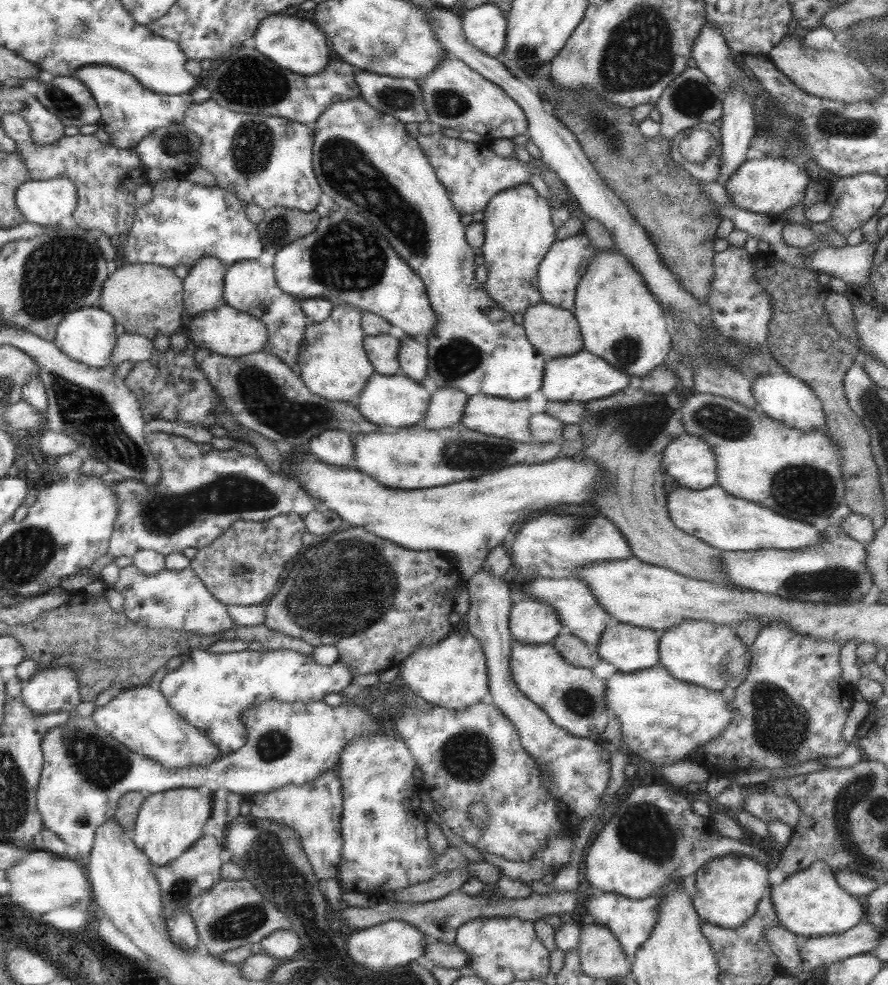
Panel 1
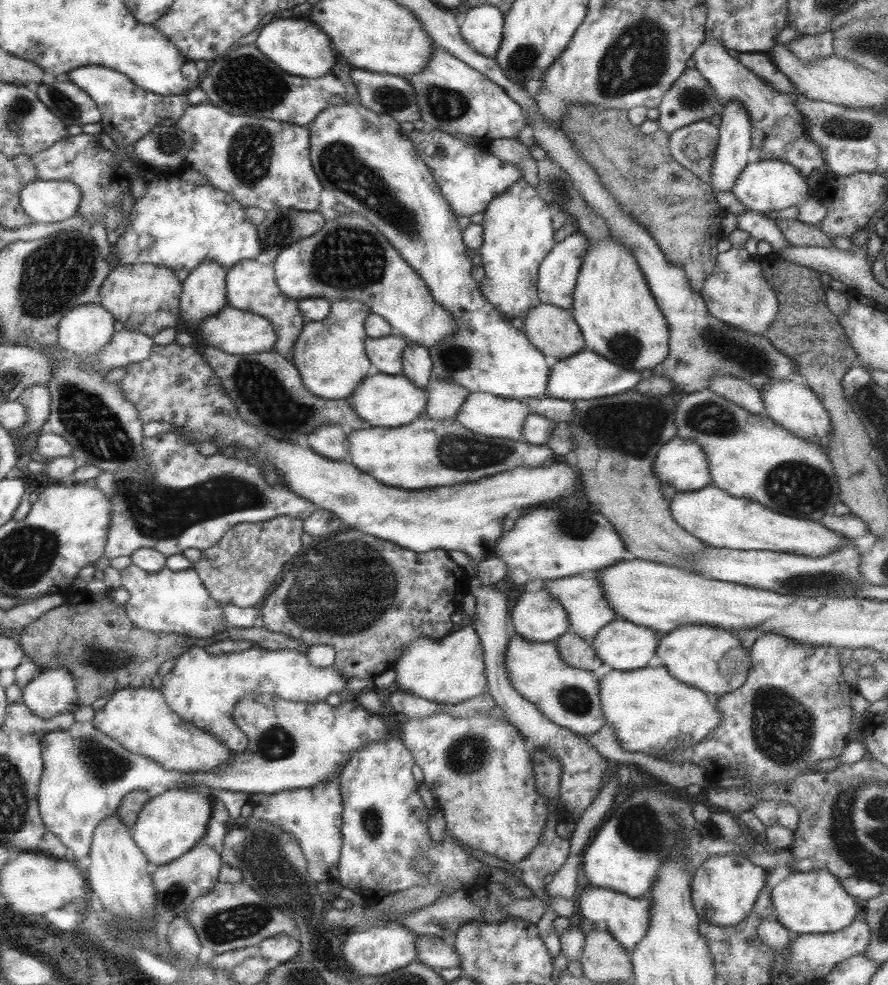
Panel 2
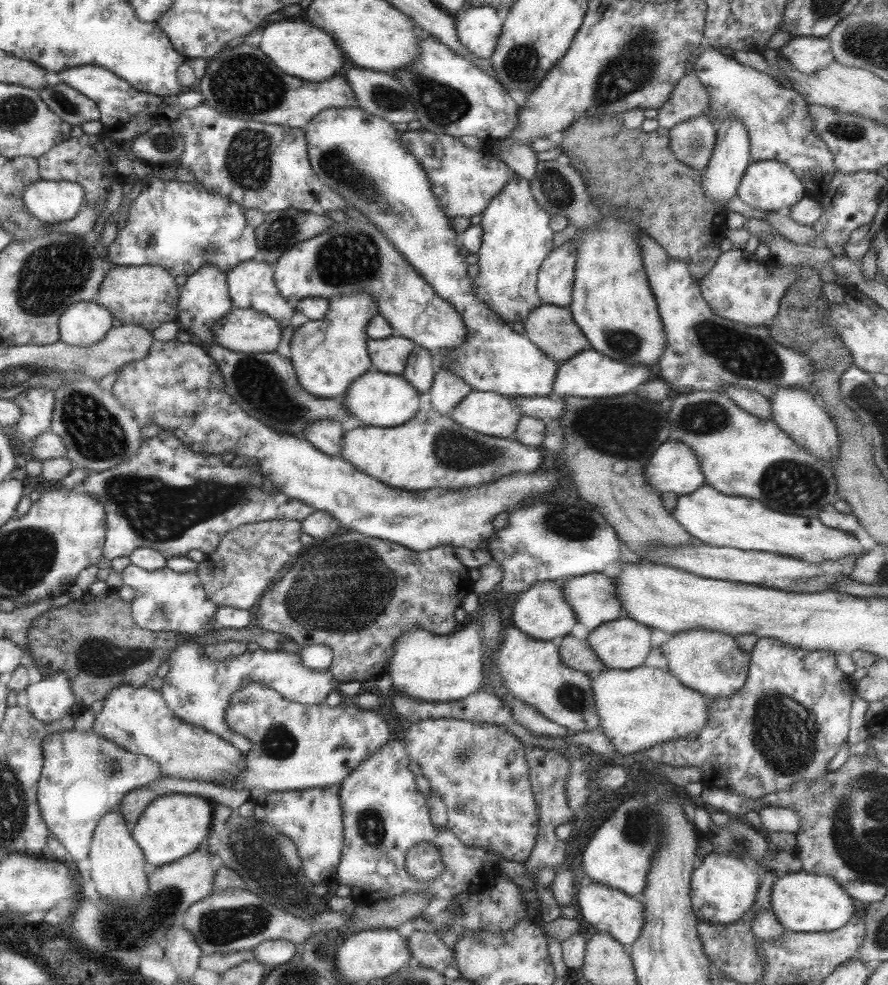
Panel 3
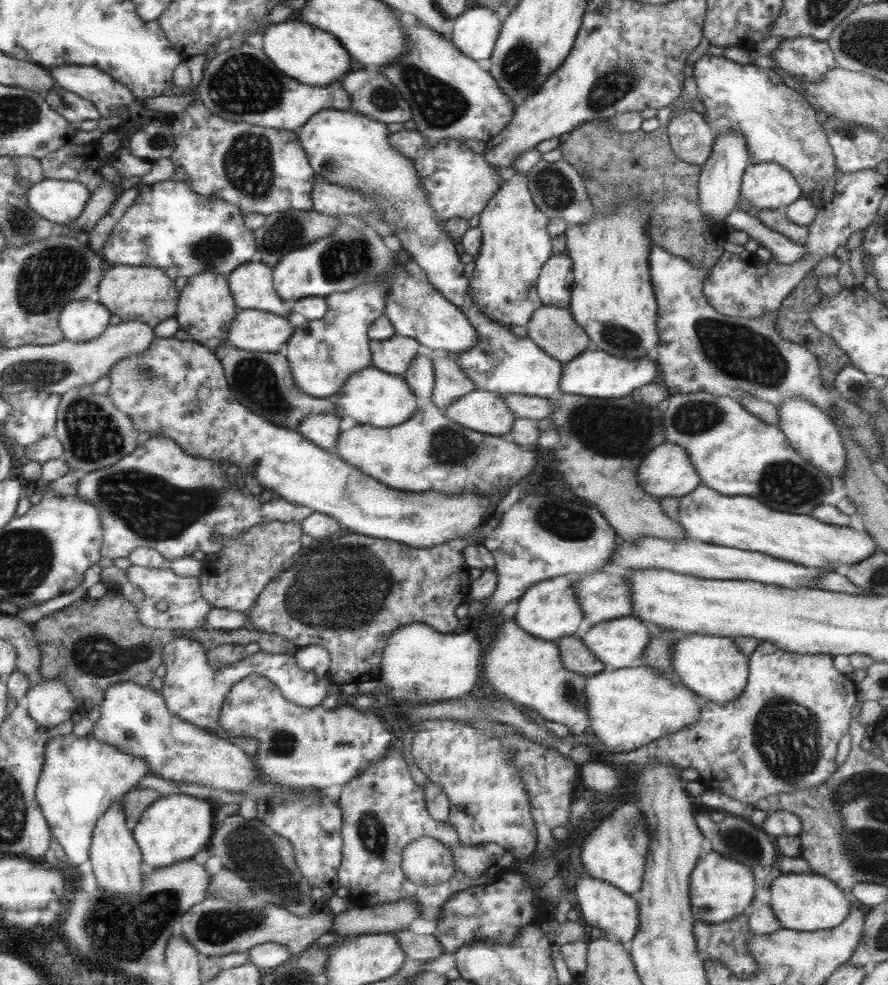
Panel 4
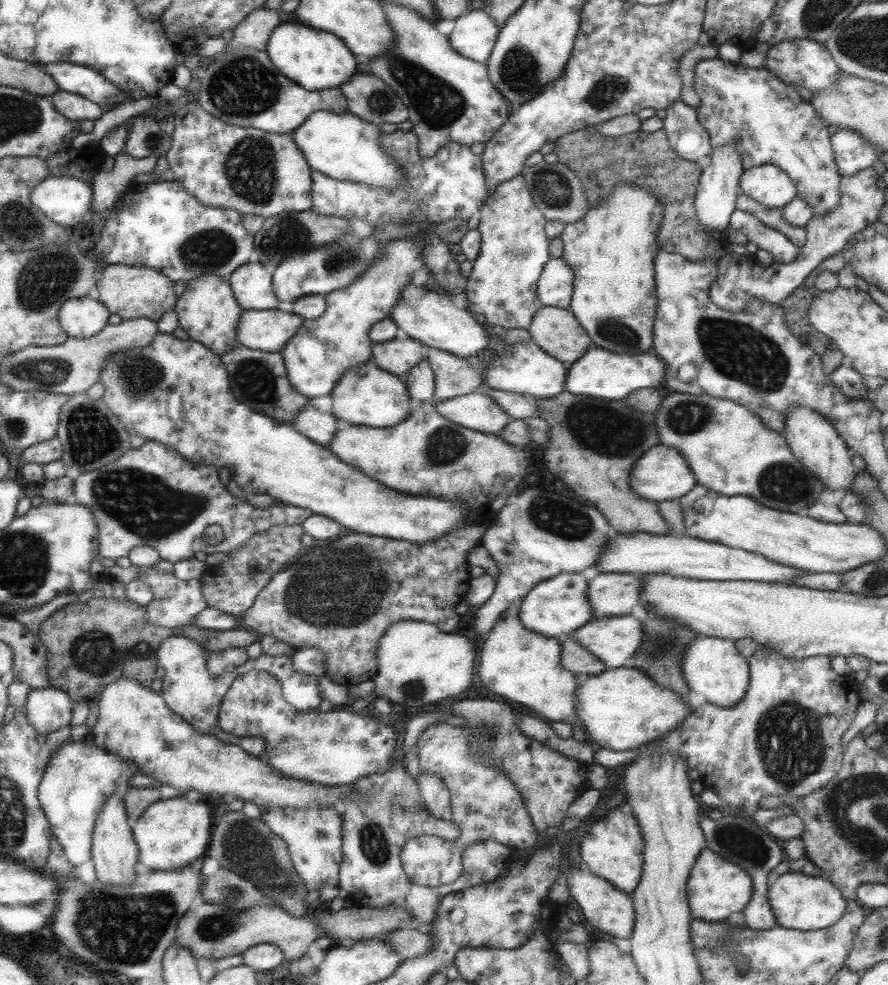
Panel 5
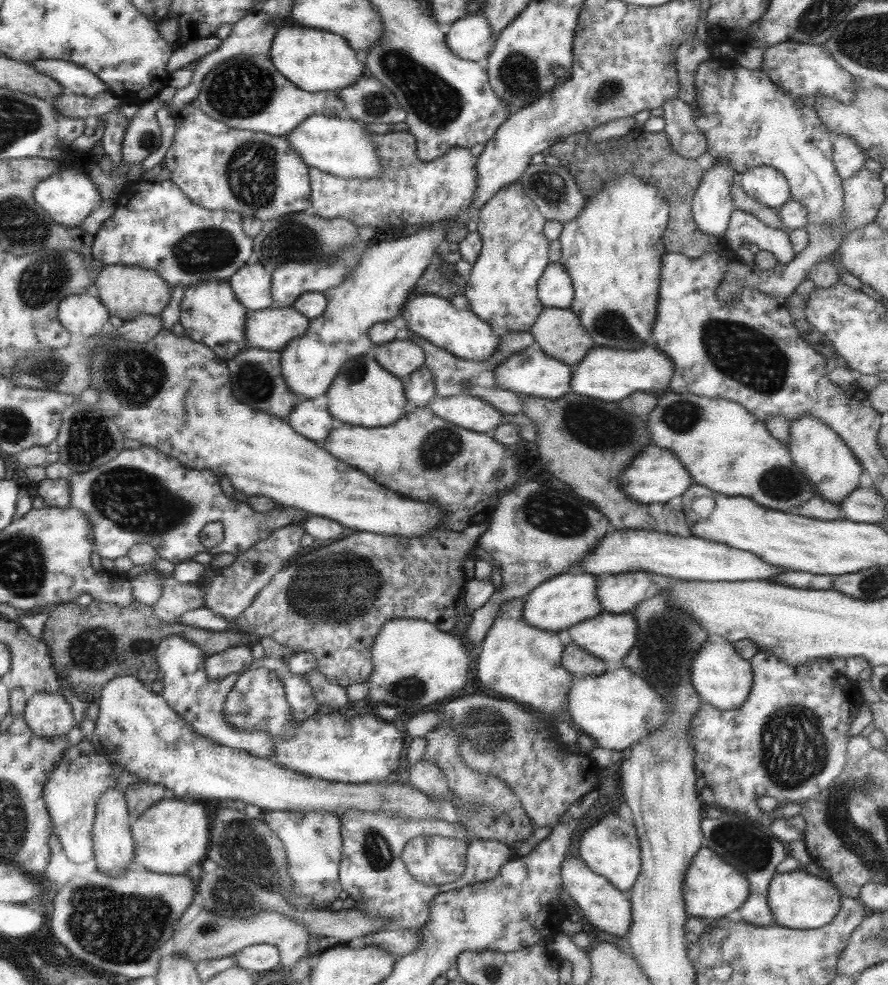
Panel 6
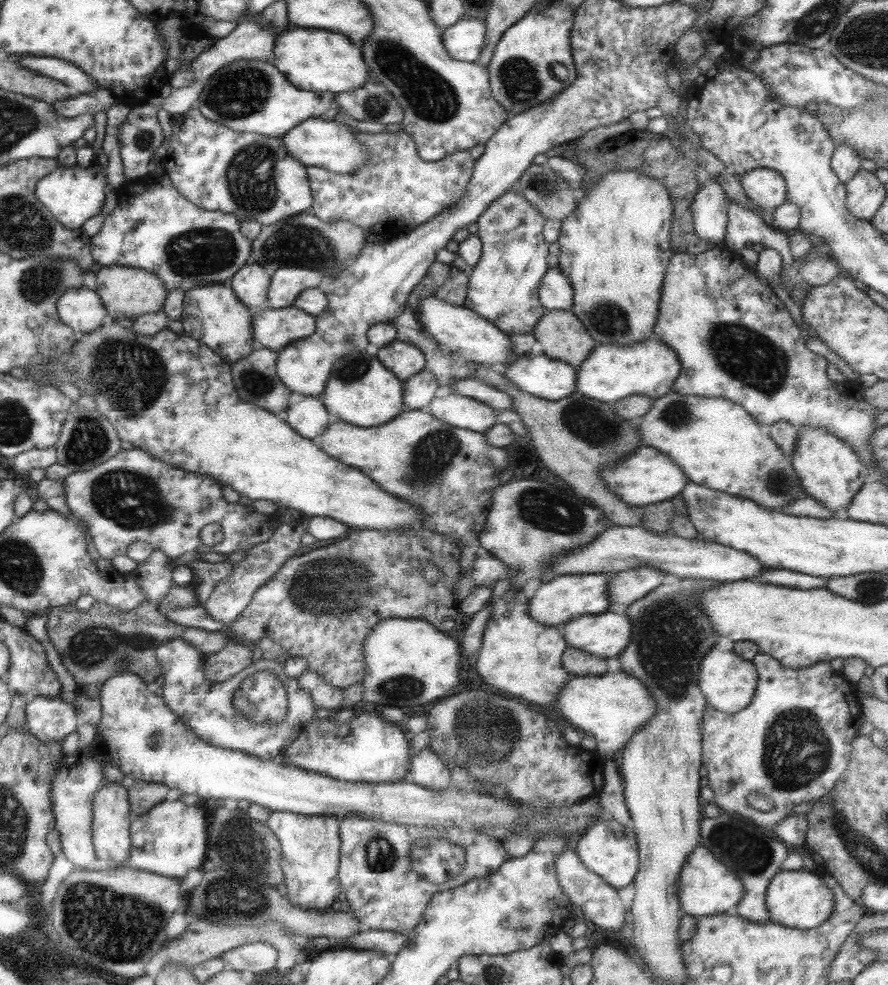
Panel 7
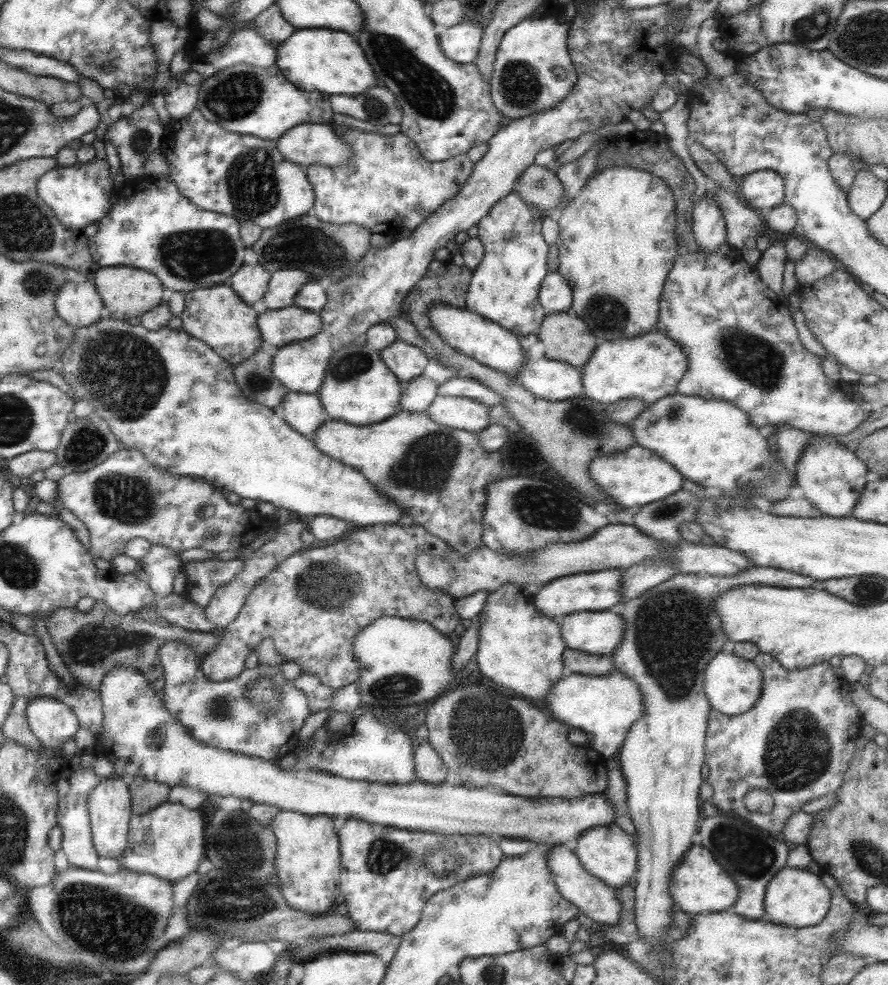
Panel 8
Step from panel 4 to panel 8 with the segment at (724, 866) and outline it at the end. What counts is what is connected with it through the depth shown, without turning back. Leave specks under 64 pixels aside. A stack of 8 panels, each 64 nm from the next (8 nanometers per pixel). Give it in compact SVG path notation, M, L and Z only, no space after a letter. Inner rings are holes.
M694 842L670 874L670 895L674 906L689 915L729 911L738 898L738 883L733 874L721 865L708 848Z

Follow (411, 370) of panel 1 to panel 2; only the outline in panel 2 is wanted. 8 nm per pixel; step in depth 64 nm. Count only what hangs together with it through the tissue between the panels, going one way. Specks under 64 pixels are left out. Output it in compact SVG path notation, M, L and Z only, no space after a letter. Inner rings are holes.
M408 344L402 353L402 370L400 374L410 379L414 385L426 388L432 376L432 360L429 349L424 346Z

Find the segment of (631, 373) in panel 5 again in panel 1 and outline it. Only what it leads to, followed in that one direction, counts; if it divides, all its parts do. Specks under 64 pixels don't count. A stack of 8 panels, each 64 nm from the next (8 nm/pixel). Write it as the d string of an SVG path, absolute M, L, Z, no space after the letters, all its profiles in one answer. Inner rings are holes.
M580 351L578 354L562 355L548 359L544 365L542 377L542 394L550 402L588 402L606 398L628 387L631 382L628 374L614 368L599 356Z

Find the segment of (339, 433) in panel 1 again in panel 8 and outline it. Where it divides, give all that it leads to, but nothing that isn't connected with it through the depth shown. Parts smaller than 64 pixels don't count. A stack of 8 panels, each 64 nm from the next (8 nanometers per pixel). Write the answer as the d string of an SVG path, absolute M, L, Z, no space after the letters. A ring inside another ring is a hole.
M288 392L282 400L282 416L294 430L306 437L311 437L327 421L318 394Z

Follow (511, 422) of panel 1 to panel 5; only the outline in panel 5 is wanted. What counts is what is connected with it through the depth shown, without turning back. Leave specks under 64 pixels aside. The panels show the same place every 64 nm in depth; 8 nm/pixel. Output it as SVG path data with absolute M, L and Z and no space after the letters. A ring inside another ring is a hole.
M482 385L474 392L441 402L436 401L434 405L438 413L450 419L450 422L498 437L511 418L490 395L484 393L484 390L486 387Z

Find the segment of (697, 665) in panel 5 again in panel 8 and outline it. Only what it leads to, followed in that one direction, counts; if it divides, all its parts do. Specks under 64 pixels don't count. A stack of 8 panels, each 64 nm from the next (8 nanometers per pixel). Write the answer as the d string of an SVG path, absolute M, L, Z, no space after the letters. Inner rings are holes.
M720 651L706 665L703 683L706 699L714 711L726 716L737 716L750 711L750 708L758 701L762 686L762 672L753 660L747 661L734 653L726 654Z

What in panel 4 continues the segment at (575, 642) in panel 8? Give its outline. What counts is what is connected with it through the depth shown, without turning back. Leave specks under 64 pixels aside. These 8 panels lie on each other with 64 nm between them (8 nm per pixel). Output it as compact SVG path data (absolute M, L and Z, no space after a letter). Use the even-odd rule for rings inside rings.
M626 616L590 626L581 639L592 654L604 664L605 670L611 671L641 664L642 654L650 642L648 632L648 627L643 621L634 616Z

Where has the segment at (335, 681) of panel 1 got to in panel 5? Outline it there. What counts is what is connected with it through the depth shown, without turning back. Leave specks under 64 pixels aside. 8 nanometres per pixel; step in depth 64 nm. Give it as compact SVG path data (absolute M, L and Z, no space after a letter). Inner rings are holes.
M182 636L166 638L158 646L156 654L158 666L164 668L164 684L162 684L161 696L169 710L172 710L174 714L192 724L198 733L214 735L214 737L218 737L218 739L227 744L242 748L252 757L259 758L265 752L263 738L255 736L253 733L224 731L218 726L220 704L231 684L236 681L236 678L242 677L242 674L246 674L250 670L264 670L264 672L268 672L270 677L280 682L283 698L288 704L303 714L319 709L319 705L323 700L321 698L321 688L319 688L319 678L296 671L292 667L292 657L287 655L273 656L262 654L256 659L250 657L248 661L242 663L242 666L238 666L237 669L226 671L222 675L212 675L208 671L208 667L206 667L208 655L202 649L202 645L196 642L195 638L191 639Z

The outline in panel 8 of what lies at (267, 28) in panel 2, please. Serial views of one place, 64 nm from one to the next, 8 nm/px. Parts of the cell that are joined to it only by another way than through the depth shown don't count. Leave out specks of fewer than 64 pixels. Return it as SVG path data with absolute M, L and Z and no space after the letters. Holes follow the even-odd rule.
M297 29L286 41L276 48L276 66L282 71L284 79L294 83L300 90L331 95L356 95L376 86L380 86L374 74L374 68L366 60L364 50L358 44L357 37L346 32L328 29Z

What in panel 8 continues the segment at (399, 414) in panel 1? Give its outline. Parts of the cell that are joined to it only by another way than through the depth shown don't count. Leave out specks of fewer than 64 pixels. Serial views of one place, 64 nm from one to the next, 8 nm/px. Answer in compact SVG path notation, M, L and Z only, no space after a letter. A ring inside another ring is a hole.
M368 345L342 347L332 354L326 366L324 382L317 392L326 416L354 426L379 424L398 410L402 396L400 380L382 362L379 351Z

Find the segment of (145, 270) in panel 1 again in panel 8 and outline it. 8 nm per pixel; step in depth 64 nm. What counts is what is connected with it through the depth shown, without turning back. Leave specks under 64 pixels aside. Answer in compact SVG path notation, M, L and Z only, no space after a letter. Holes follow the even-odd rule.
M126 266L101 267L94 276L94 286L104 303L104 310L112 318L128 320L134 316L140 317L154 310L162 301L164 287L158 278L149 271Z

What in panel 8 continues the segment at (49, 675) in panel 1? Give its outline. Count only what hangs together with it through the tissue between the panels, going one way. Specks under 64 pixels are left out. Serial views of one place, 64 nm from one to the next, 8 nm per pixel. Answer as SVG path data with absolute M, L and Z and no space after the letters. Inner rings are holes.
M52 698L29 701L25 714L42 748L61 749L67 740L75 737L80 727L72 708Z

